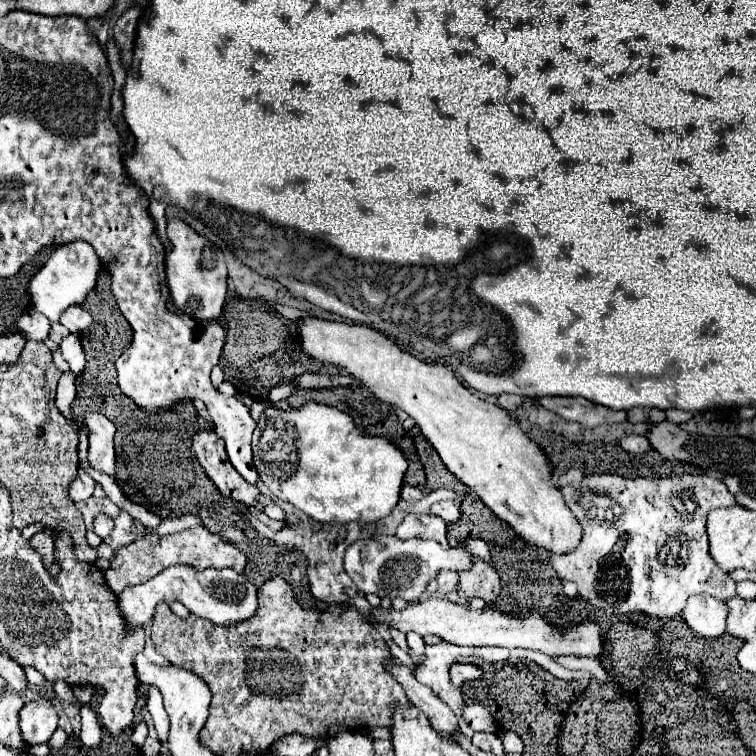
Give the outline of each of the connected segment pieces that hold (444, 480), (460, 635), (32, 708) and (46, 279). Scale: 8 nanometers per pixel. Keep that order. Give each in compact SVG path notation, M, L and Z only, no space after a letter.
M418 427L410 429L410 435L412 435L412 441L416 445L416 451L418 451L418 457L424 465L424 471L426 471L426 483L428 483L428 489L438 489L438 487L446 487L446 489L452 489L452 491L458 491L458 493L466 493L468 487L456 477L452 475L440 461L438 453L432 449L432 445L422 437L422 433L418 431Z
M426 599L420 603L412 603L408 605L404 611L388 611L384 613L382 609L374 609L374 617L386 625L394 625L398 627L402 633L414 631L418 635L438 635L448 643L456 643L456 645L502 645L502 647L526 647L526 649L538 649L546 655L558 657L558 655L580 655L580 657L600 657L602 653L602 637L600 637L600 627L596 623L582 623L574 629L556 629L552 627L540 613L528 613L526 617L510 617L506 613L500 613L492 607L486 607L482 611L468 611L468 607L450 603L446 599Z
M48 699L30 701L20 709L20 731L28 745L46 743L58 723L58 715Z
M78 239L66 245L60 245L52 257L46 261L46 265L30 279L30 291L32 291L32 303L34 309L48 317L50 323L60 321L60 313L66 311L72 305L82 305L88 297L88 293L96 287L98 273L102 269L102 263L92 249L90 243Z

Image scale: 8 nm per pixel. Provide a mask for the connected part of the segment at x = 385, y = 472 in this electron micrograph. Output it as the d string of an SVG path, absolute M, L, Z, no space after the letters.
M306 403L302 409L296 409L296 411L282 411L274 405L266 407L256 429L254 429L254 435L252 435L252 451L254 451L254 467L260 475L260 481L282 501L288 501L292 503L296 509L300 509L302 513L306 513L308 517L312 517L314 521L320 521L320 523L350 523L350 521L358 521L358 523L374 523L374 521L380 521L382 517L386 517L392 507L398 503L400 499L400 489L402 489L402 477L404 477L404 471L408 469L408 461L404 459L404 455L382 436L369 436L362 433L359 429L356 429L354 421L350 415L338 411L336 407L328 407L328 405L320 405L320 403Z

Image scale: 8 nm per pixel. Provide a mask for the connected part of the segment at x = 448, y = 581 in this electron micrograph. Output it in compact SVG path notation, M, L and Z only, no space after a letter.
M444 571L444 573L440 573L440 577L436 581L438 581L438 585L440 585L442 591L452 591L452 589L458 587L458 573Z

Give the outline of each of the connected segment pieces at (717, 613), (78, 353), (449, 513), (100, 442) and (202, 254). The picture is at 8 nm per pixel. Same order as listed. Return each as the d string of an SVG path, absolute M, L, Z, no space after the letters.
M694 595L688 599L682 619L702 637L720 637L726 631L724 603L710 595Z
M64 337L60 341L60 351L62 351L62 357L70 363L70 371L74 375L78 375L80 371L84 371L86 355L82 351L82 345L80 345L78 337Z
M440 501L440 503L434 503L432 509L430 509L434 515L442 517L446 521L446 525L450 523L456 523L460 519L460 507L452 501Z
M86 413L84 419L86 419L86 425L90 429L90 433L88 433L88 441L90 441L88 463L90 463L90 467L114 477L116 475L116 455L114 455L114 441L112 441L114 439L114 431L116 431L114 423L110 419L106 419L104 415L100 415L100 413Z
M168 221L168 239L172 249L166 253L166 277L174 307L196 321L214 321L222 315L226 301L226 265L224 257L214 243L200 237L184 221Z

